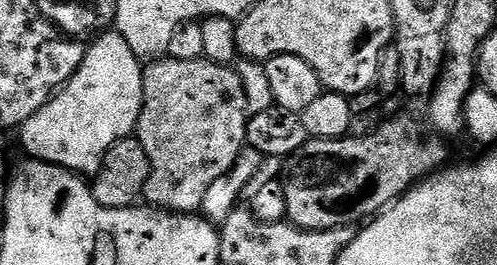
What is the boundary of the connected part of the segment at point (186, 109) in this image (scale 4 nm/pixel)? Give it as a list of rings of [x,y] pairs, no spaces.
[[[157,57],[144,68],[143,97],[145,103],[142,105],[142,113],[138,119],[135,130],[135,138],[141,142],[143,149],[149,158],[149,180],[145,186],[144,202],[148,206],[158,208],[163,211],[175,211],[178,213],[197,213],[202,210],[204,198],[207,189],[223,174],[227,173],[233,165],[236,158],[244,147],[246,147],[246,135],[248,133],[248,121],[250,111],[248,109],[248,97],[244,92],[243,81],[240,79],[236,70],[232,66],[224,63],[212,63],[208,57],[201,59],[165,59],[169,57]]]

